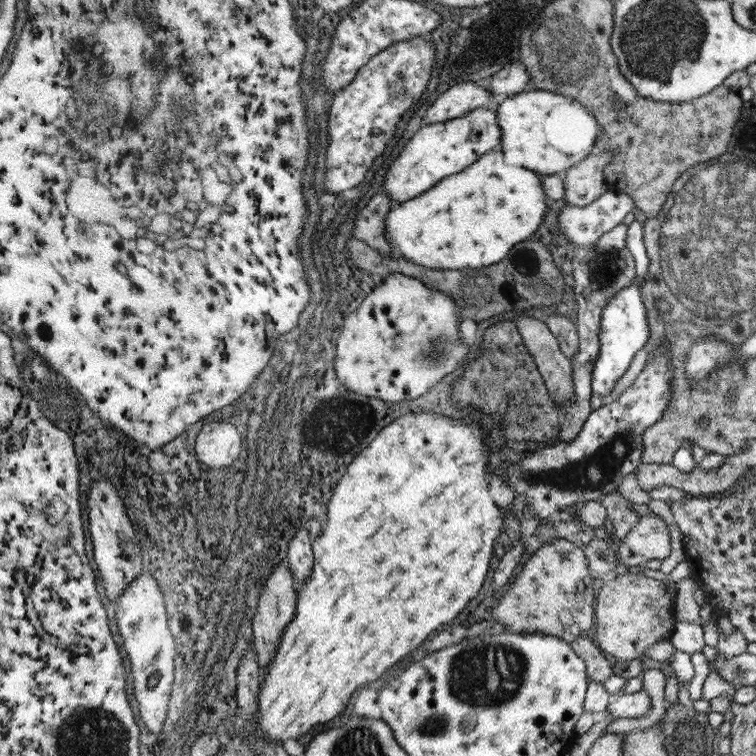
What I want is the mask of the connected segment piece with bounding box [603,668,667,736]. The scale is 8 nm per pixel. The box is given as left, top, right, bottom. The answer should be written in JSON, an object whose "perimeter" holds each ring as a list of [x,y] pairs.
{"perimeter":[[[659,668],[645,670],[639,678],[639,686],[641,686],[641,690],[647,692],[647,696],[651,700],[649,714],[641,716],[641,718],[617,718],[605,728],[603,734],[625,734],[627,736],[631,732],[649,730],[653,726],[657,726],[659,722],[663,722],[663,718],[667,714],[667,704],[663,700],[665,682],[667,682],[667,676]]]}

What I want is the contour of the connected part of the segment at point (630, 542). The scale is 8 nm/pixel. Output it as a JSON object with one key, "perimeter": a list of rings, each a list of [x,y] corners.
{"perimeter":[[[641,516],[617,546],[619,564],[627,568],[645,566],[649,560],[669,558],[669,530],[661,518]]]}

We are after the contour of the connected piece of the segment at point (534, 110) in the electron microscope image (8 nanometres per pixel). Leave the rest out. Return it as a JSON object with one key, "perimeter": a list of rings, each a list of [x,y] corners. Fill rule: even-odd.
{"perimeter":[[[543,90],[513,94],[495,108],[499,126],[503,128],[503,162],[507,166],[523,166],[539,174],[557,174],[571,170],[587,156],[597,152],[597,140],[603,132],[599,120],[583,106],[561,94]]]}

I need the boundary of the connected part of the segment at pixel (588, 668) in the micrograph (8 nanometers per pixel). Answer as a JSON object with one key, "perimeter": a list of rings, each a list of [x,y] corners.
{"perimeter":[[[587,636],[575,638],[571,644],[571,650],[585,662],[585,672],[589,676],[589,682],[605,682],[613,676],[609,662],[603,658],[601,648],[597,648]]]}

